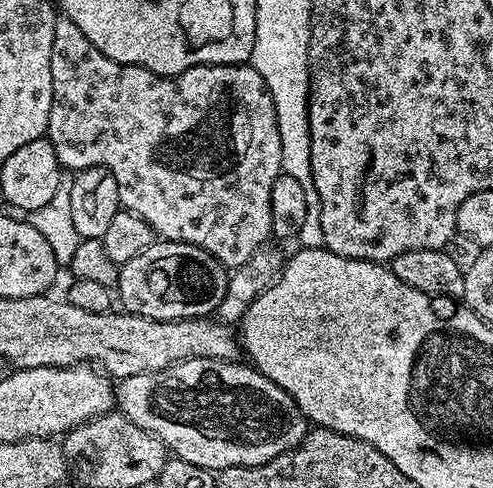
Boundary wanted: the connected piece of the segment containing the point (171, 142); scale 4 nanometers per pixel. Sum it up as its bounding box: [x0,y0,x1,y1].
[47,16,283,268]

